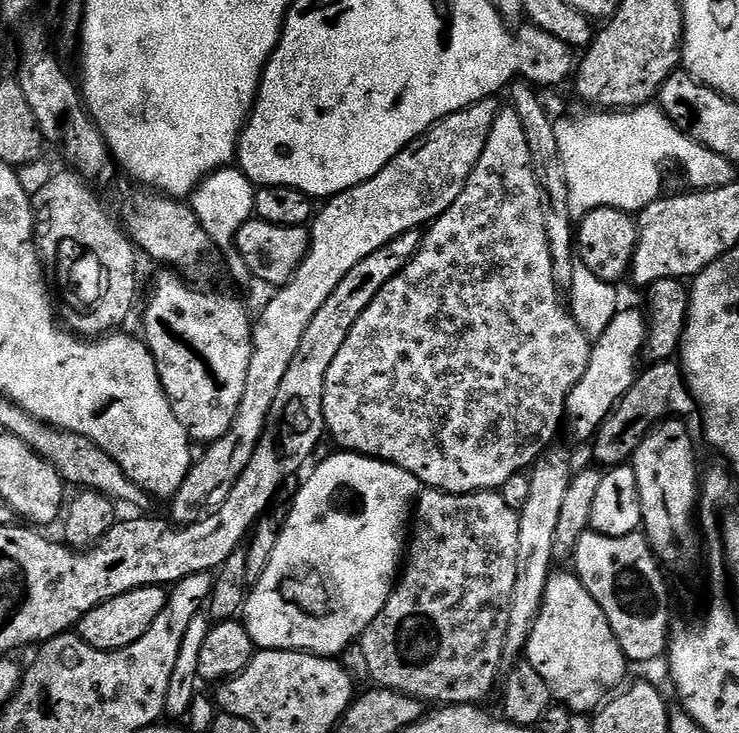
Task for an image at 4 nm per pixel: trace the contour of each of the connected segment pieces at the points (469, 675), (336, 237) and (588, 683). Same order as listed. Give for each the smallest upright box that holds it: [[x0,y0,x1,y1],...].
[[358,488,520,706],[171,98,501,526],[526,571,630,714]]

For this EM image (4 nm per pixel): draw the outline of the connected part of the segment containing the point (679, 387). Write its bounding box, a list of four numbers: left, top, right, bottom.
[594,359,697,469]

